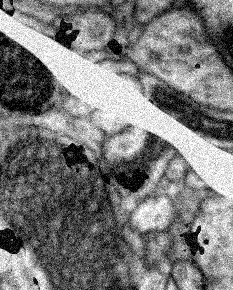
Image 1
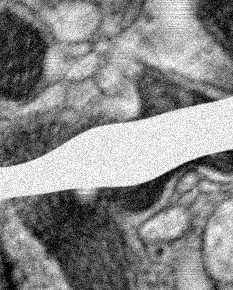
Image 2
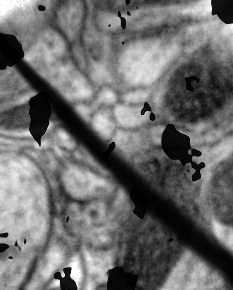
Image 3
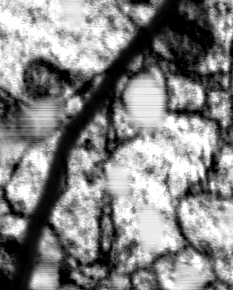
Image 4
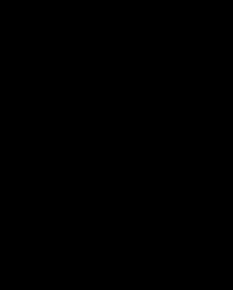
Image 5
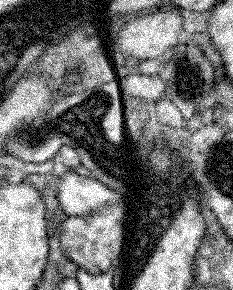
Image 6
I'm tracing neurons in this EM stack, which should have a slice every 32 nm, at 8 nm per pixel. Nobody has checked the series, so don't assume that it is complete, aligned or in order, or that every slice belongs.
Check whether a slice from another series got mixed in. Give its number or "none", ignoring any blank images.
4

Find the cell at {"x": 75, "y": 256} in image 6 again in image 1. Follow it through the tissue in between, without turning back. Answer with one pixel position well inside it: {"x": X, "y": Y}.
{"x": 155, "y": 243}

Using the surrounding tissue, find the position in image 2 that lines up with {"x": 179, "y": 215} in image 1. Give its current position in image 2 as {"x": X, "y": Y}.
{"x": 189, "y": 222}

